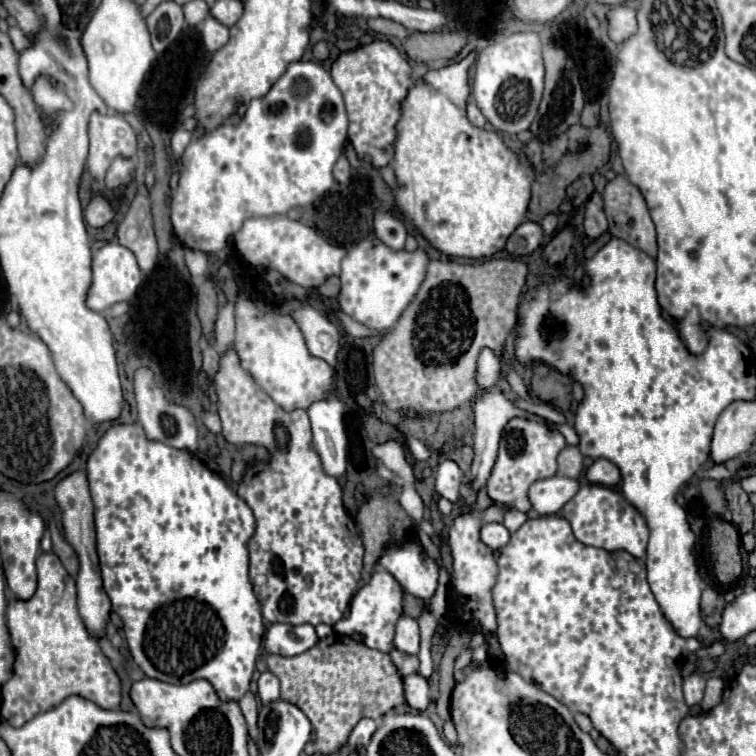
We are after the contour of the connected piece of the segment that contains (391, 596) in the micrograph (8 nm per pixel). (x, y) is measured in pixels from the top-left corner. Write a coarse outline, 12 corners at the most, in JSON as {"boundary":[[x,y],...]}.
{"boundary":[[384,568],[352,598],[334,630],[390,652],[402,588]]}

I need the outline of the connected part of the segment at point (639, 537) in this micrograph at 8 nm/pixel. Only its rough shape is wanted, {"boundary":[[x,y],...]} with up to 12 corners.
{"boundary":[[584,484],[556,516],[576,540],[646,556],[650,530],[620,492]]}

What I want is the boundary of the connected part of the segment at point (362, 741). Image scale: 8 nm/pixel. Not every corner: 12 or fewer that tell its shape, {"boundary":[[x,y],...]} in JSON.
{"boundary":[[372,718],[352,728],[346,746],[360,750],[376,730]]}

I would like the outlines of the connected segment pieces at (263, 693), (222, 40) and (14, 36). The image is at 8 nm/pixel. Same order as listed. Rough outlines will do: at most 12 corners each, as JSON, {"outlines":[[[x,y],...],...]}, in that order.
{"outlines":[[[272,672],[258,678],[262,704],[280,698],[280,680]],[[206,18],[202,42],[210,54],[218,52],[230,38],[224,24]],[[10,29],[9,36],[17,52],[31,45],[20,29]]]}

